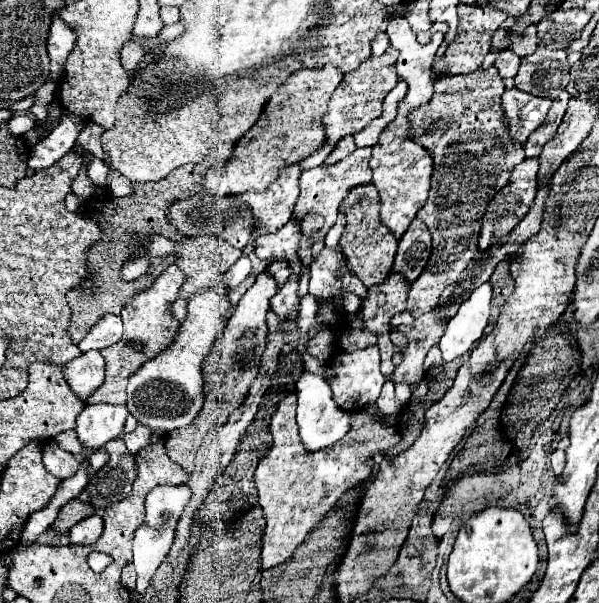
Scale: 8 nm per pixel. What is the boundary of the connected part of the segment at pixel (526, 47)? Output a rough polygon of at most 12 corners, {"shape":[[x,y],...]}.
{"shape":[[510,34],[512,50],[524,58],[538,48],[538,38],[526,34]]}

